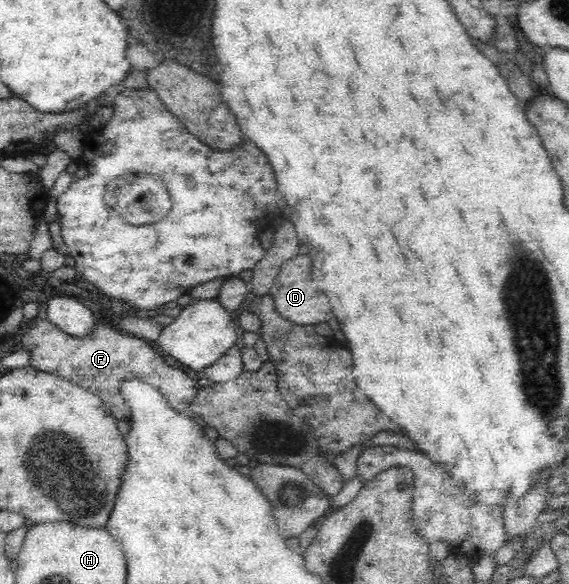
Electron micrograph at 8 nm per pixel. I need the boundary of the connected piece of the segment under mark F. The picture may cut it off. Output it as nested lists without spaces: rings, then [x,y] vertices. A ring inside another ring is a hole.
[[[38,320],[28,328],[28,332],[22,334],[20,346],[22,350],[28,350],[32,354],[32,367],[67,378],[75,385],[98,395],[116,421],[131,422],[129,405],[123,400],[119,390],[121,384],[130,378],[150,383],[154,389],[160,391],[162,397],[166,397],[172,409],[184,414],[200,388],[197,380],[188,377],[185,371],[168,365],[164,357],[158,355],[145,339],[123,335],[102,324],[87,337],[74,338],[62,332],[52,322]]]

